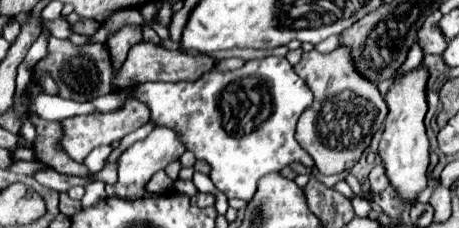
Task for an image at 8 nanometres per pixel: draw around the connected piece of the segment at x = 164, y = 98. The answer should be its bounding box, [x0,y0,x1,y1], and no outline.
[31,56,313,200]

